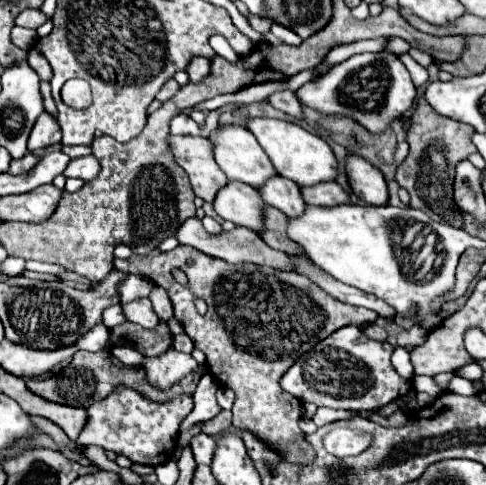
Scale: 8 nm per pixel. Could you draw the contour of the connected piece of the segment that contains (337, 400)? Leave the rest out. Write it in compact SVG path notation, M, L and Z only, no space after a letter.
M344 326L318 342L306 356L300 356L282 376L280 386L302 402L344 410L374 410L390 404L410 390L390 362L394 346L370 340L358 326Z

